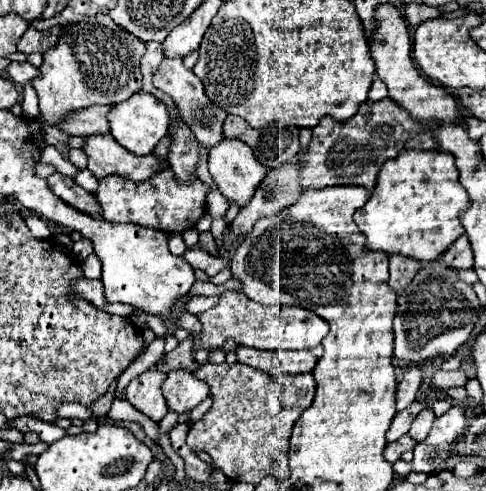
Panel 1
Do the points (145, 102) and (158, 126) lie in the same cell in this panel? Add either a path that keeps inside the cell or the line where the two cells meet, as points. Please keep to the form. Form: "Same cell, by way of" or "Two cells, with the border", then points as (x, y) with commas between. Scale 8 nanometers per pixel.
Same cell, by way of (158, 124)

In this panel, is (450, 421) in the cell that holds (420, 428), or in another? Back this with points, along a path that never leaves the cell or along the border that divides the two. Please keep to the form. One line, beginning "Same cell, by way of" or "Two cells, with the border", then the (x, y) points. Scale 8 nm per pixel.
Two cells, with the border (417, 444), (428, 437), (430, 429), (434, 424), (434, 419), (437, 416)

